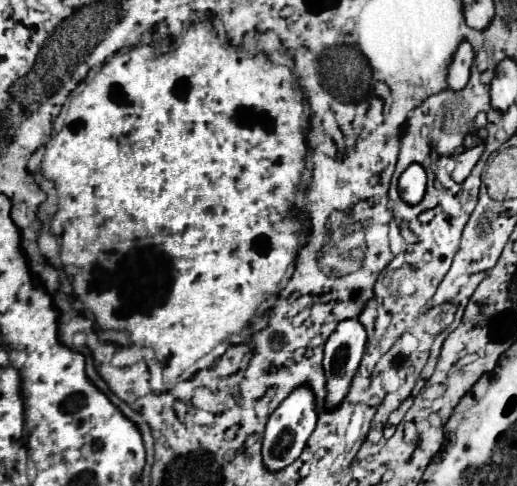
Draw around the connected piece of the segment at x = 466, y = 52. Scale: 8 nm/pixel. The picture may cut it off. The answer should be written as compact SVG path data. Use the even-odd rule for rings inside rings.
M464 40L458 50L454 52L452 60L450 60L450 66L448 66L448 86L452 90L462 90L466 84L468 84L468 76L470 76L470 66L472 66L472 60L474 60L474 52L472 52L472 46Z

